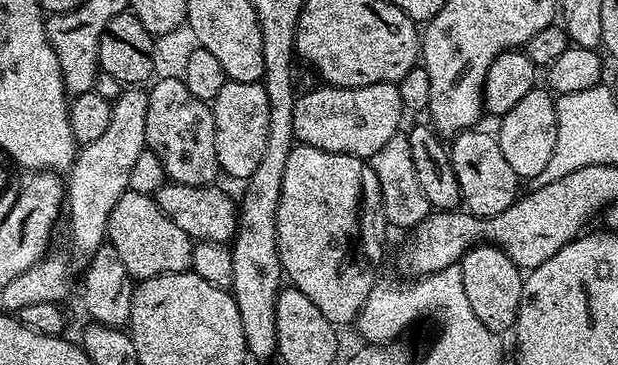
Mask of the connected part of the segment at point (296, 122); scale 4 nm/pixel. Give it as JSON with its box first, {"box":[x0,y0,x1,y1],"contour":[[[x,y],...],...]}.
{"box":[292,82,404,159],"contour":[[[395,82],[376,83],[355,89],[321,88],[310,89],[303,97],[301,94],[294,98],[292,127],[295,138],[301,144],[320,147],[320,151],[370,159],[388,139],[400,133],[398,124],[402,121],[404,110]]]}

